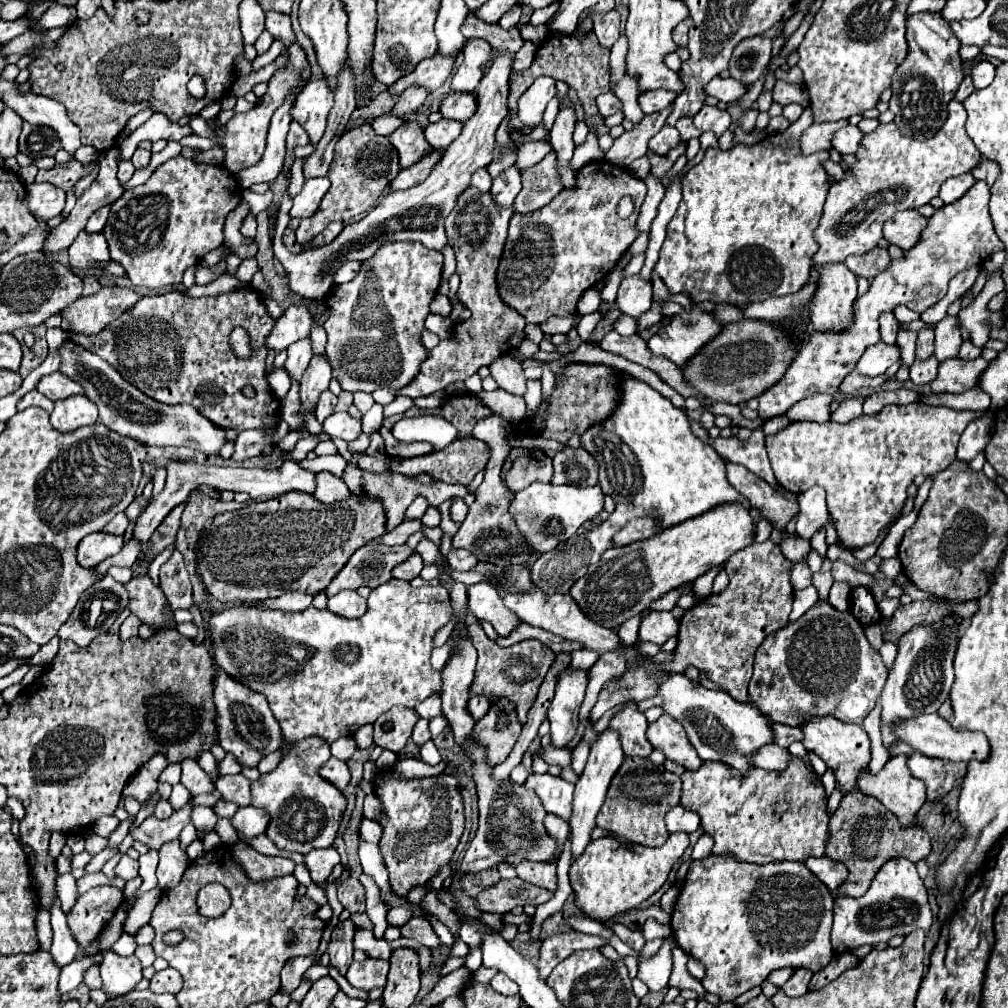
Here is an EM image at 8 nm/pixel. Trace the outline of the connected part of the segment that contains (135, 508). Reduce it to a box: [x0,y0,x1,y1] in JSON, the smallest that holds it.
[126,495,148,523]

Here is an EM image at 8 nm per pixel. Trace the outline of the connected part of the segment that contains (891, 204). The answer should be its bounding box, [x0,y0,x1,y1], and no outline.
[814,101,982,267]

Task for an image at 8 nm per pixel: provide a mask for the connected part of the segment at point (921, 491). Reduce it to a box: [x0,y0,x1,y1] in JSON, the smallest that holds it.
[914,475,934,511]

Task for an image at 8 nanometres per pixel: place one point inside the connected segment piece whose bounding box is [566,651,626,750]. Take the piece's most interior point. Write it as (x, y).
(609, 665)

